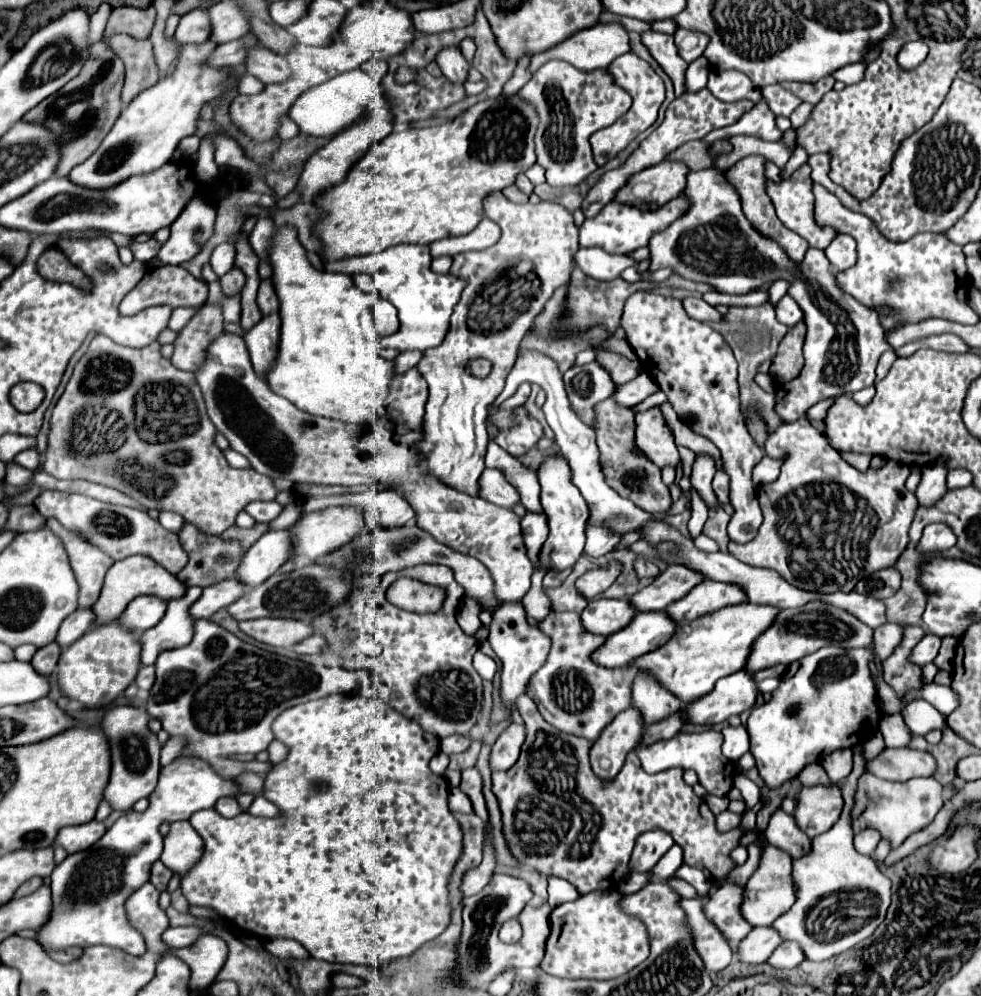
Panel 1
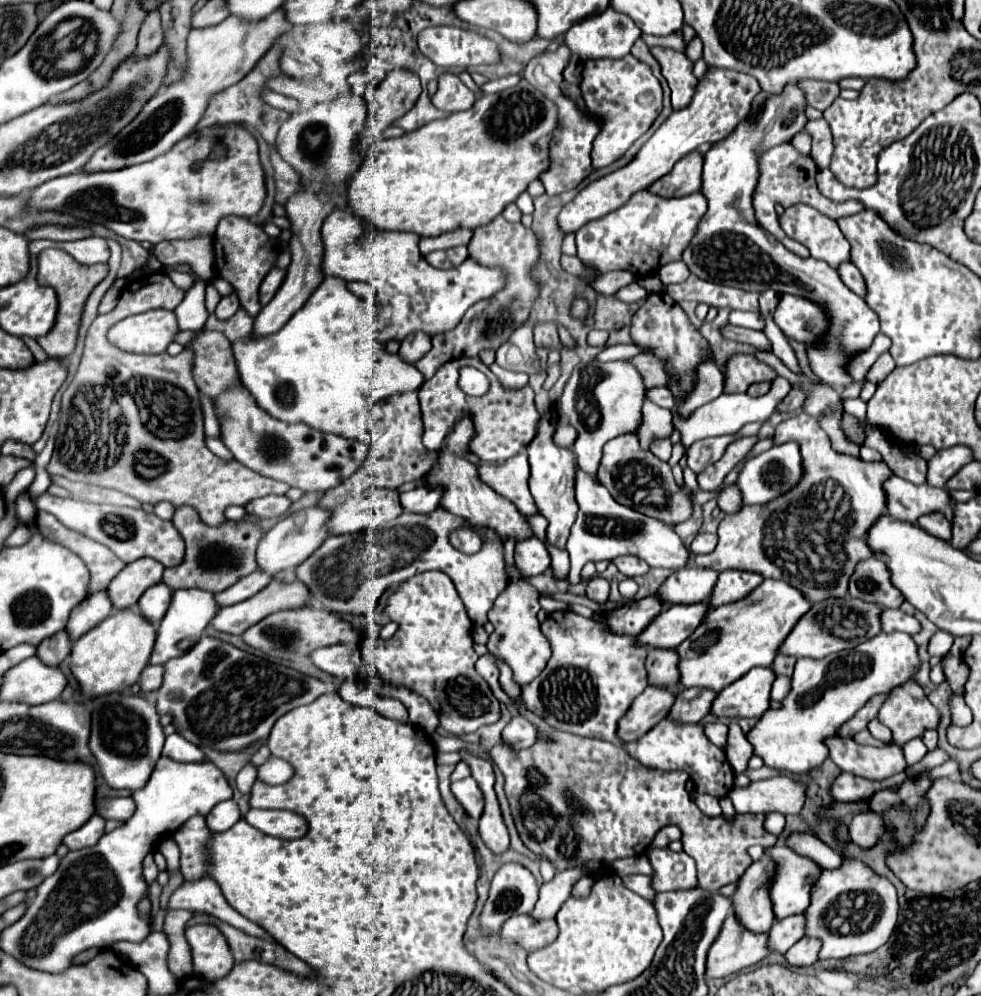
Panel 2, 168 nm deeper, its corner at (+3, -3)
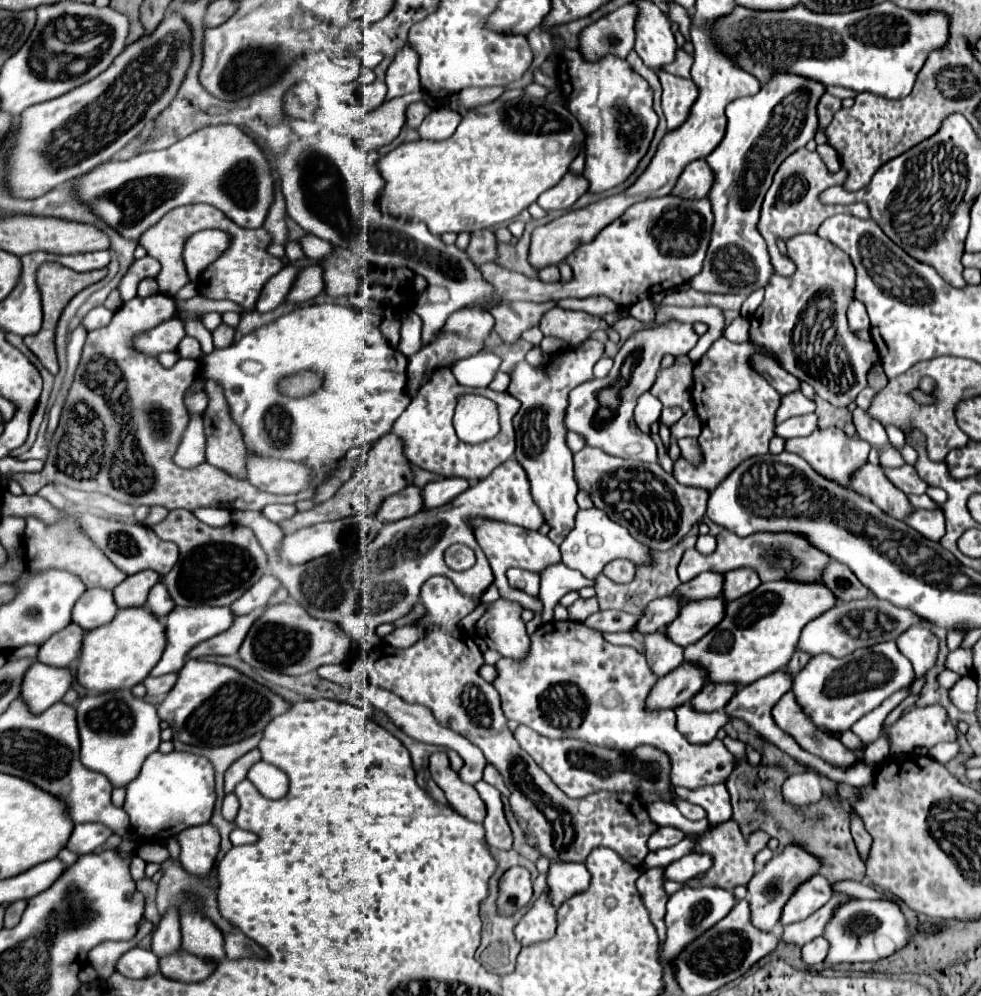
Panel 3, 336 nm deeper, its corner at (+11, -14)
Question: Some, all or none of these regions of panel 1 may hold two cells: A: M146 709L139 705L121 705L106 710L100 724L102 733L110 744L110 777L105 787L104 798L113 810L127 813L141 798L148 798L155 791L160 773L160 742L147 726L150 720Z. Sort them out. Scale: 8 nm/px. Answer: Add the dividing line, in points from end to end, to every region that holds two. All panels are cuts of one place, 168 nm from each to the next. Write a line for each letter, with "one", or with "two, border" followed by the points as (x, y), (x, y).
A: one

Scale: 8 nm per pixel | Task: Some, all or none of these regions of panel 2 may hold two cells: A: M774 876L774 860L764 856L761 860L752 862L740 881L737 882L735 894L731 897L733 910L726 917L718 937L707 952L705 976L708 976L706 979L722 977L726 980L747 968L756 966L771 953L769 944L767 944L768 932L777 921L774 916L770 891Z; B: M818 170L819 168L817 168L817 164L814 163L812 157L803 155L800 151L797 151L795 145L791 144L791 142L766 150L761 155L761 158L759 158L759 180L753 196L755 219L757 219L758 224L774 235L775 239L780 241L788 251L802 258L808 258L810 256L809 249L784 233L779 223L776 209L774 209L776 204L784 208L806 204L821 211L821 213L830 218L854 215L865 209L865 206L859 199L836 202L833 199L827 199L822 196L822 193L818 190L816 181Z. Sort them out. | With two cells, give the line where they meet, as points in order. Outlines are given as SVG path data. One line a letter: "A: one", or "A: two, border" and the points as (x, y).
A: two, border (732, 911), (751, 932), (767, 933)
B: one

